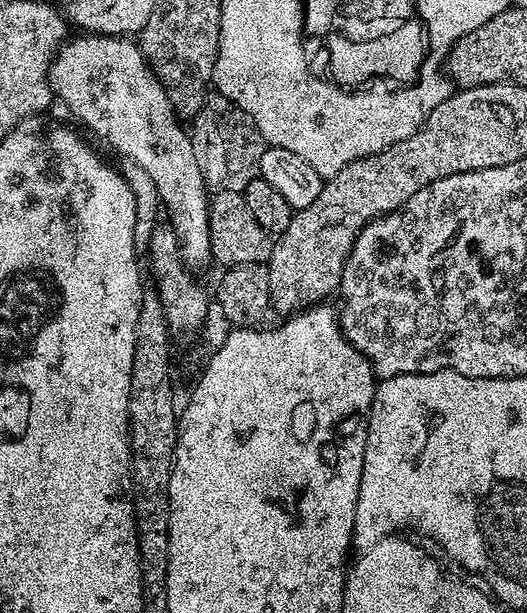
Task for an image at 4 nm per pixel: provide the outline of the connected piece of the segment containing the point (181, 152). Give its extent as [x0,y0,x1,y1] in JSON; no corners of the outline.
[50,33,212,269]

